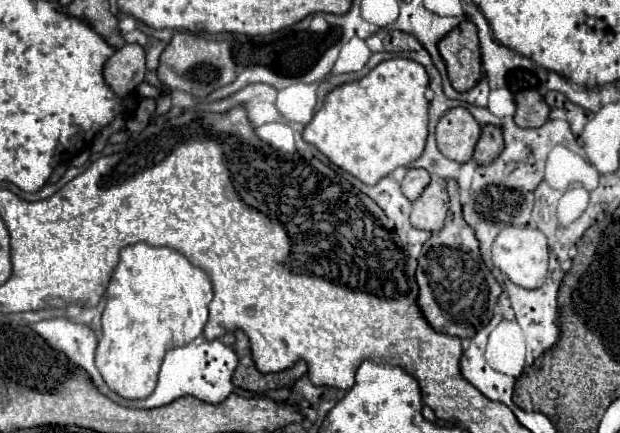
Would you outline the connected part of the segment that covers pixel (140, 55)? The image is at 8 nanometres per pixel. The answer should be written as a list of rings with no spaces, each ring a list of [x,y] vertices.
[[[124,44],[106,60],[102,74],[116,96],[124,100],[144,80],[144,50],[138,44]]]

